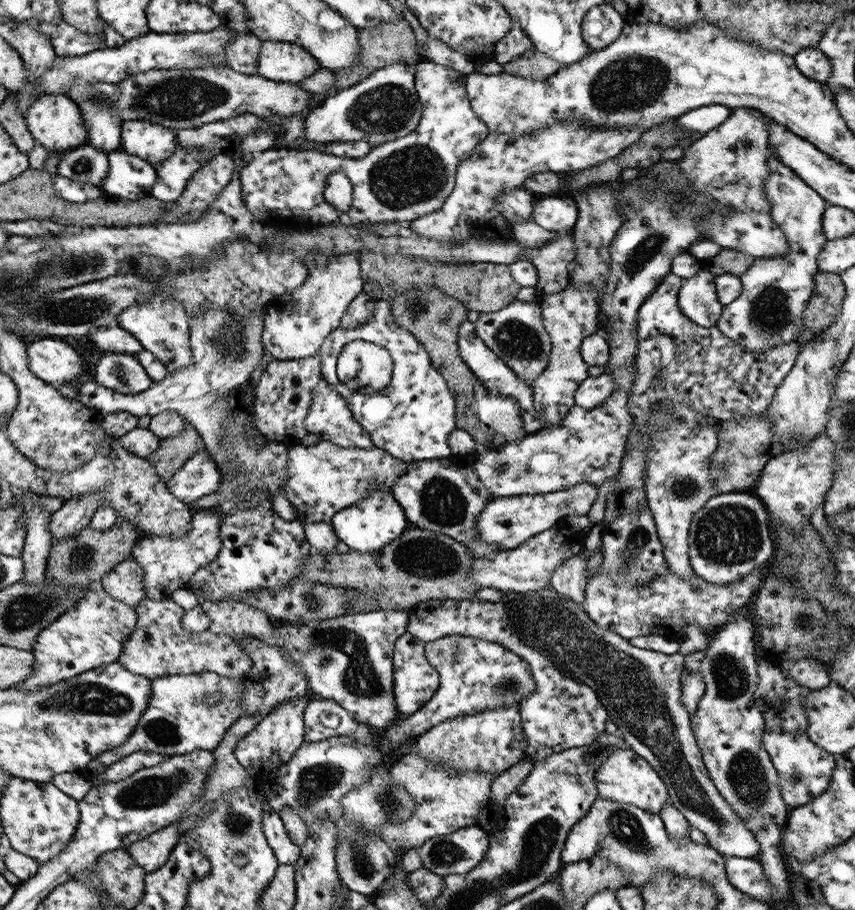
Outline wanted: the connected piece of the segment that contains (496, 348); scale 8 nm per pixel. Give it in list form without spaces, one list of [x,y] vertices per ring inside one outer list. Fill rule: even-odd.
[[[515,301],[504,309],[480,313],[475,322],[475,332],[496,357],[526,384],[532,385],[548,367],[552,343],[542,326],[542,308],[535,302]]]

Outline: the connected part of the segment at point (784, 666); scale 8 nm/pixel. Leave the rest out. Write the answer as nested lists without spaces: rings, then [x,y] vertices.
[[[784,660],[778,666],[787,677],[809,689],[821,689],[830,685],[831,678],[826,664],[814,660]]]

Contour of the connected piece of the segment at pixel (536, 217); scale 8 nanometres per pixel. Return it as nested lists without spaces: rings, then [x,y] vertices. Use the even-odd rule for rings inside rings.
[[[546,196],[534,204],[532,220],[546,230],[561,233],[573,228],[578,211],[577,203],[570,197]]]

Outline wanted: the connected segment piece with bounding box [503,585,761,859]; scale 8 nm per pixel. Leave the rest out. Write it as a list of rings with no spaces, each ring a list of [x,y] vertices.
[[[550,585],[536,592],[504,591],[503,601],[509,606],[511,621],[517,628],[520,638],[535,649],[544,650],[547,657],[564,674],[593,688],[605,706],[610,720],[616,724],[620,736],[630,744],[630,749],[645,758],[662,778],[669,799],[682,813],[689,826],[703,833],[708,844],[724,857],[752,859],[760,855],[761,847],[756,836],[746,827],[746,823],[732,811],[724,801],[716,785],[710,779],[704,765],[700,747],[690,726],[689,712],[682,702],[681,676],[685,665],[684,654],[666,654],[632,646],[628,639],[600,628],[584,612],[583,606],[560,596]]]

